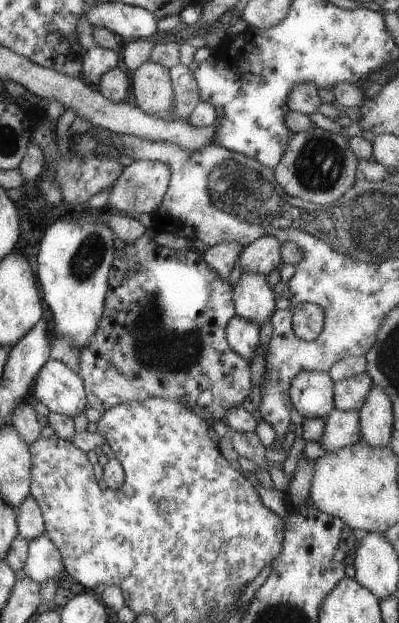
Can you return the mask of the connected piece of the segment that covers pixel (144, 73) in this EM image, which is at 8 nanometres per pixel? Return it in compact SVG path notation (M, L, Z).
M148 60L131 74L136 105L151 116L173 120L170 117L170 109L174 92L169 70Z

